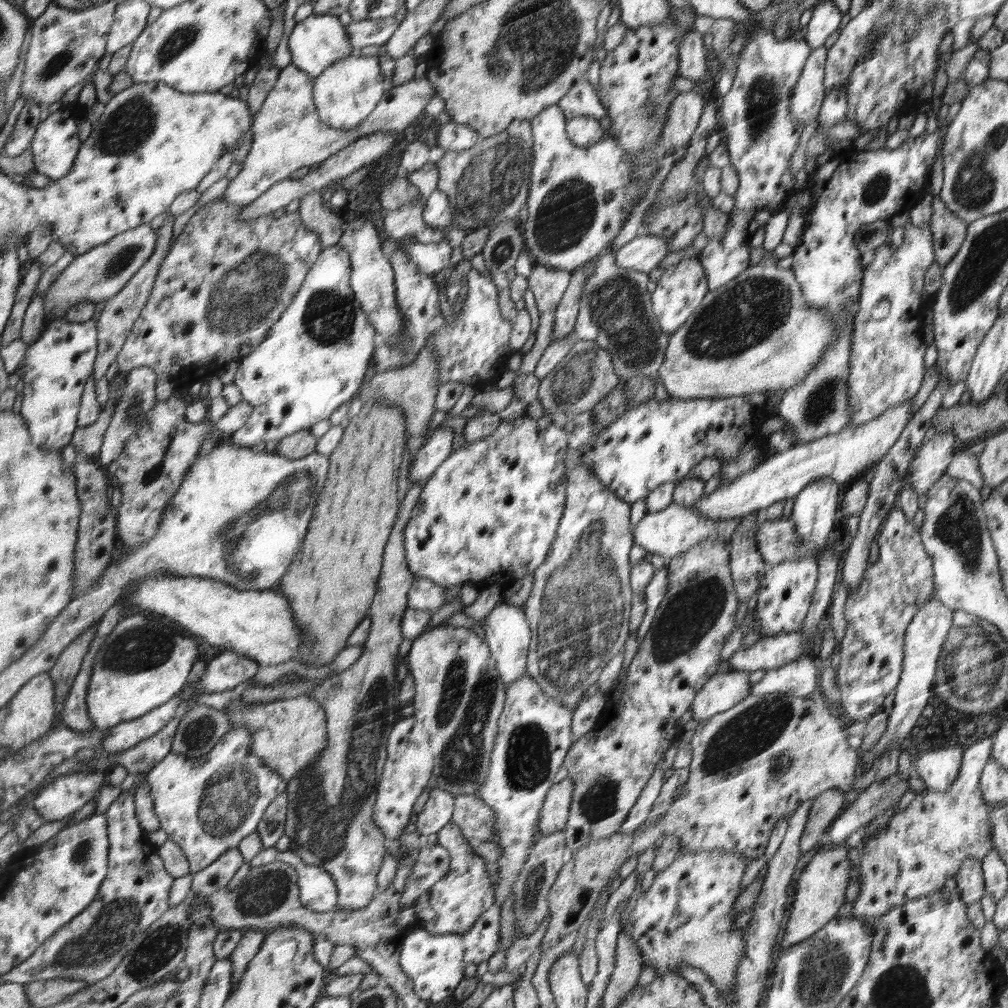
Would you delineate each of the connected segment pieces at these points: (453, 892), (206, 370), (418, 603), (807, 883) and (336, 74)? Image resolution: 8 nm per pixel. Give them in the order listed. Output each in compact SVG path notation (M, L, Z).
M451 822L446 824L437 834L437 844L442 846L451 857L450 871L417 898L412 906L415 910L415 921L407 929L418 927L439 935L448 933L464 935L495 903L493 884L484 865L485 860L478 854L472 853L476 842L469 843L456 824Z
M215 199L196 212L187 223L174 243L174 246L171 248L169 255L165 258L152 296L150 296L150 300L140 315L140 318L135 322L135 328L130 333L127 345L119 356L117 362L120 371L130 372L135 369L142 369L142 367L150 367L150 369L154 369L158 376L160 376L160 382L158 382L160 386L172 382L178 390L185 390L195 381L204 381L206 378L211 378L214 374L220 374L220 371L231 362L240 362L265 341L272 325L280 318L280 315L288 308L290 302L292 302L294 295L300 290L307 272L322 252L324 246L321 244L321 237L318 236L317 232L312 232L310 229L305 228L305 225L301 221L299 211L284 213L280 218L276 218L273 214L263 214L256 220L243 220L243 218L239 218L239 212L242 207L244 206L229 204L227 200Z
M430 579L414 580L413 586L408 592L409 609L426 610L430 614L435 614L446 602L461 602L458 597L446 595L443 589L442 585L436 584Z
M827 844L815 856L812 856L812 860L798 878L792 912L790 912L782 939L781 952L804 943L806 939L816 935L826 923L830 923L834 919L840 906L844 904L848 878L850 878L850 860L848 860L846 845L836 848L836 846Z
M355 51L313 79L312 104L316 107L321 121L344 131L352 131L352 128L357 128L365 121L374 107L381 102L380 96L384 92L384 75L380 72L378 59L375 55L363 56Z

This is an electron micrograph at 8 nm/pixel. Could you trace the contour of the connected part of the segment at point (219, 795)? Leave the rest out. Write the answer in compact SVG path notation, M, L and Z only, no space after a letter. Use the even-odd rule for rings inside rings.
M232 725L220 744L200 758L173 752L149 775L152 796L162 829L178 842L191 862L191 873L210 865L238 847L241 840L256 832L268 805L284 792L286 783L258 756L252 756L253 737L246 727Z

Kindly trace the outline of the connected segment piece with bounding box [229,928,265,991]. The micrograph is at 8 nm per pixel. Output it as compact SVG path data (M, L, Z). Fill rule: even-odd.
M245 928L241 939L238 946L234 948L234 952L229 956L233 964L232 991L240 984L241 976L248 970L250 962L259 954L265 943L265 933L260 929Z

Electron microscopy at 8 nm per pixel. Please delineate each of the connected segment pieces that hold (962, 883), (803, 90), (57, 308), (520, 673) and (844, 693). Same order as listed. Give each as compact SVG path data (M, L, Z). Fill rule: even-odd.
M970 857L962 863L961 870L954 877L956 880L956 890L962 893L966 904L979 902L985 893L985 881L981 862L978 859Z
M822 46L812 50L802 76L793 88L790 112L804 125L817 120L825 100L825 63L828 62L828 50Z
M142 225L132 231L118 235L109 243L96 247L82 256L76 256L51 285L45 296L45 309L48 320L58 320L69 314L78 303L92 301L96 304L102 300L113 299L126 289L129 282L153 258L159 243L159 232L151 225Z
M500 600L495 605L483 625L484 636L486 636L484 640L488 643L494 660L497 661L497 671L501 681L504 681L508 686L510 683L514 683L516 680L526 676L532 632L528 618L525 616L525 610L521 607L509 605Z
M885 524L875 540L878 542L878 559L870 563L865 572L862 584L857 591L850 591L844 606L846 630L838 652L840 666L837 671L837 686L841 694L839 700L847 718L859 723L872 718L878 706L882 706L884 694L890 694L900 684L905 656L906 630L912 623L912 618L918 614L921 607L933 595L933 560L924 550L919 529L914 524Z

